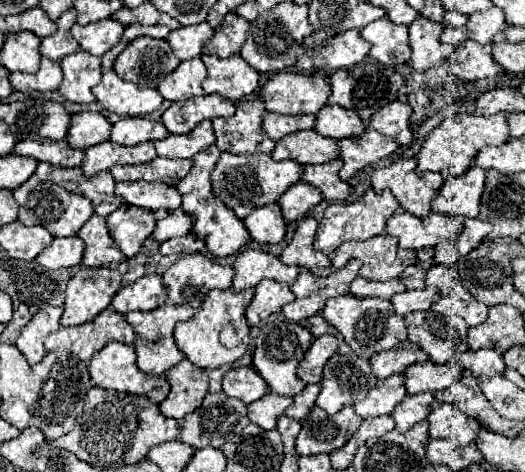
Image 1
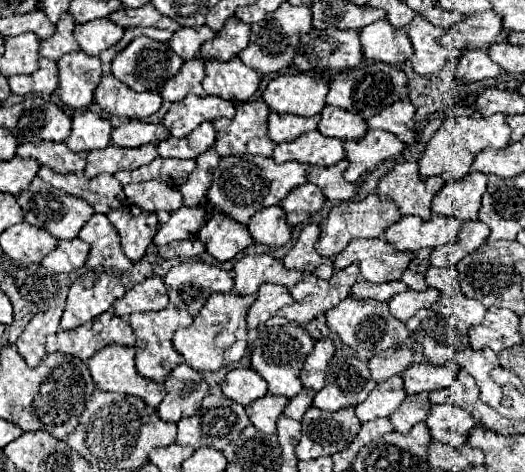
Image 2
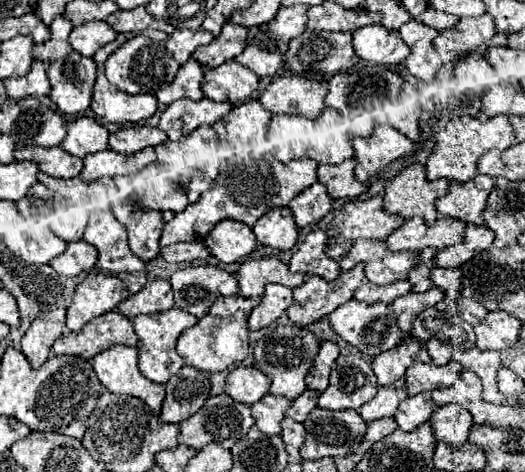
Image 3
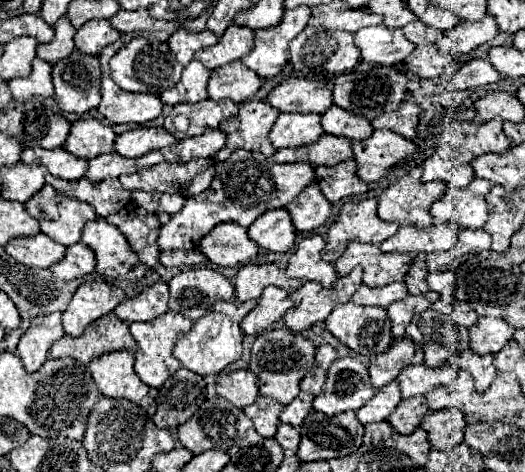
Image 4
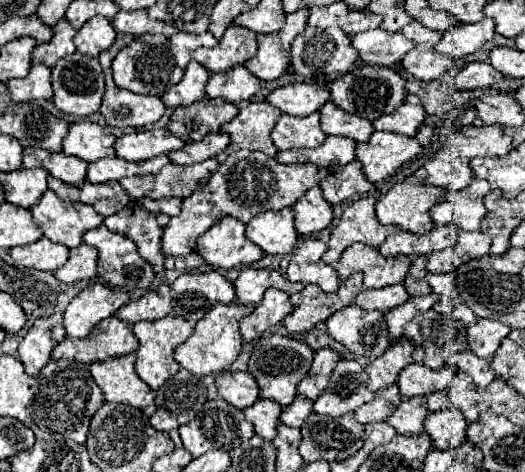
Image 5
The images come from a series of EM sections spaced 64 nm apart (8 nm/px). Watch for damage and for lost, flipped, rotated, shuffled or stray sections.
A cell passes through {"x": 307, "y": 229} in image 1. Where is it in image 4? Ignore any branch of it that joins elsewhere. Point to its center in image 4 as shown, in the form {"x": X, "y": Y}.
{"x": 307, "y": 263}

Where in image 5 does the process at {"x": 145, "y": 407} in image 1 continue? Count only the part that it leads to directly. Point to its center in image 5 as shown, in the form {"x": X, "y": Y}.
{"x": 121, "y": 441}

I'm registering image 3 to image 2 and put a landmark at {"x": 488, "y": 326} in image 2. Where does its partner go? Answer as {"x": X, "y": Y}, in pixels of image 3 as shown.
{"x": 492, "y": 325}

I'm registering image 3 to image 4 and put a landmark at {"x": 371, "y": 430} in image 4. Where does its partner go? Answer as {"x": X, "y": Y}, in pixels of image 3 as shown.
{"x": 375, "y": 429}

